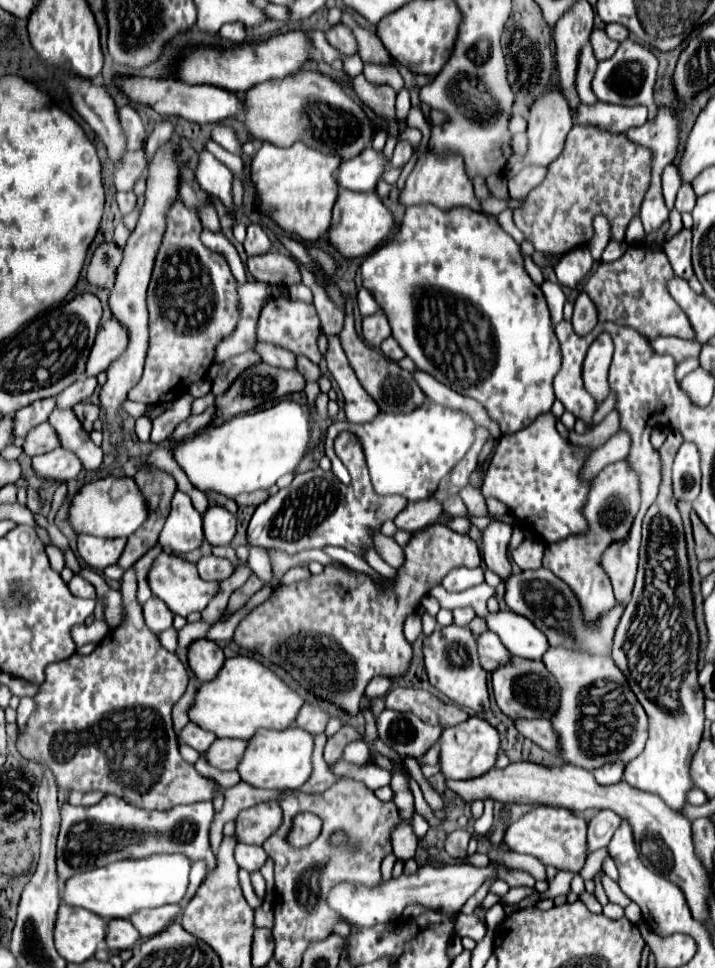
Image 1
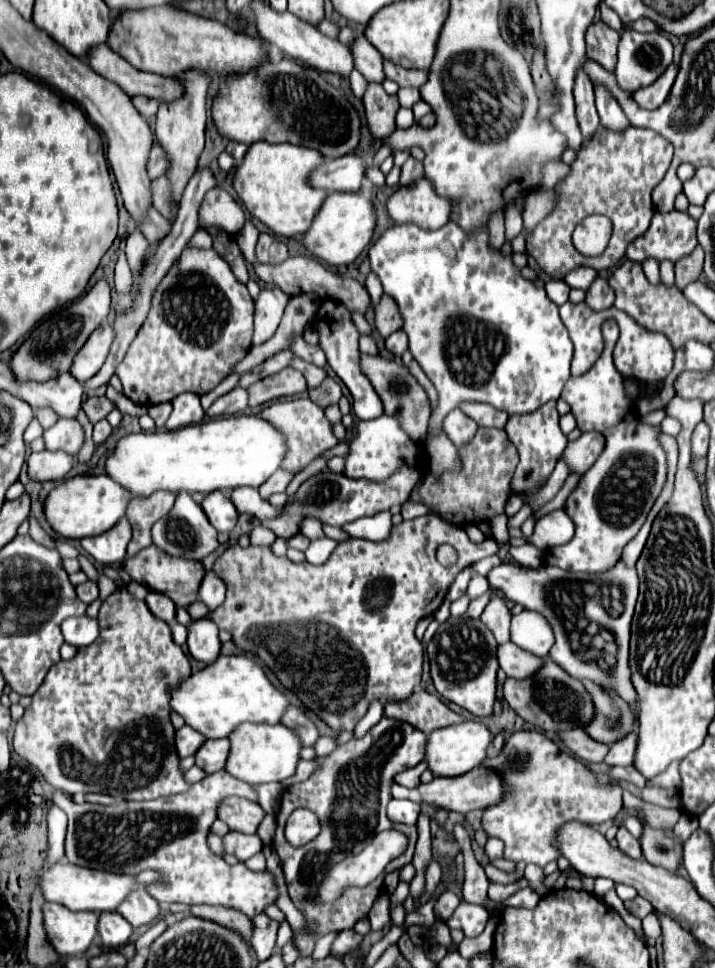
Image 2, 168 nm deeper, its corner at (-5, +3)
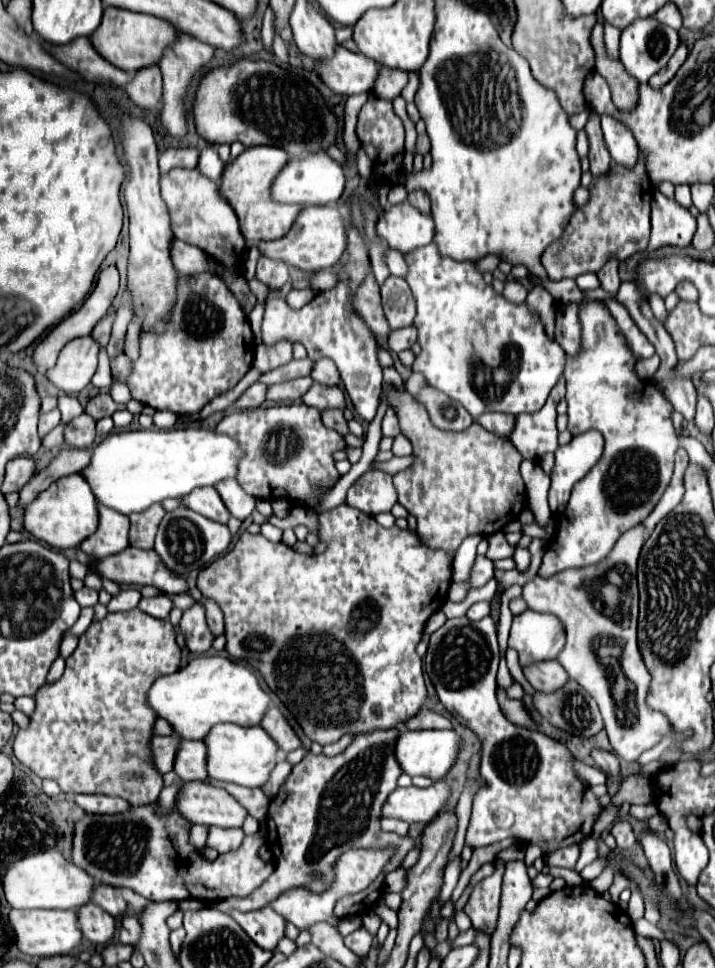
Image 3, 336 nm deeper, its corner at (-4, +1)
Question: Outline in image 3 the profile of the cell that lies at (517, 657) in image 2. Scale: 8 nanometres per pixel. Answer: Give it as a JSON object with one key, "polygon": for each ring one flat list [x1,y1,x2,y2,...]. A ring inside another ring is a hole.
{"polygon":[[559,661,537,663,537,665,527,667,523,673,525,673,527,681,541,693,555,693,569,681,569,675,561,667]]}

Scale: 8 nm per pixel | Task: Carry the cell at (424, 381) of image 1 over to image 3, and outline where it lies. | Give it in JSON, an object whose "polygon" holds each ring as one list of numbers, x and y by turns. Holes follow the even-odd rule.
{"polygon":[[485,413,477,419,487,431,499,435,499,437,509,437,513,427,515,427,515,417,509,413]]}

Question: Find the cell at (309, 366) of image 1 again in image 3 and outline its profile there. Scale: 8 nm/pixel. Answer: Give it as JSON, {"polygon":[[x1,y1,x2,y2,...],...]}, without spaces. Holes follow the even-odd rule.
{"polygon":[[339,409,323,411,323,413,321,413,321,419,323,419,323,423,325,423,329,429,335,429,335,431,341,433,341,435,347,435,347,433,349,433,347,421,345,421,345,417,343,417,343,413,341,413]]}

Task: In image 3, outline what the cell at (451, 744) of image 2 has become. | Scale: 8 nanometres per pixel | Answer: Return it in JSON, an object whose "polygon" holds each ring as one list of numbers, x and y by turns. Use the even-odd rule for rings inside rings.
{"polygon":[[399,729,397,741,395,741,395,759,401,767,403,773,407,773,409,777,415,775,423,775,429,777,433,781,443,779,447,775,447,771,451,769,451,765,457,759,457,751,461,747,461,737,453,731,453,729]]}

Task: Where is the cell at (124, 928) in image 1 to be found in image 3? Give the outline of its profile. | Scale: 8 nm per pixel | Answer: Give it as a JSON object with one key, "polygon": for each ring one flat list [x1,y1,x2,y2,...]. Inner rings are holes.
{"polygon":[[85,903,77,909,77,921,81,933,91,943,107,943,115,933,115,917,97,907,95,903]]}

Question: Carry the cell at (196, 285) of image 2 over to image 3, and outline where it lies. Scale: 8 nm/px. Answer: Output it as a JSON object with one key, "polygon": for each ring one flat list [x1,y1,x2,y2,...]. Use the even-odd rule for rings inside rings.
{"polygon":[[193,275,193,279,181,279,177,285,177,303,171,313,169,323,159,323,155,327,161,335,145,335,141,339,141,355,133,363,133,373,127,387,133,399,149,405,153,409,167,409,177,415,199,413,213,397,235,387,253,363,253,333,245,319,245,313,233,293,217,275]]}

